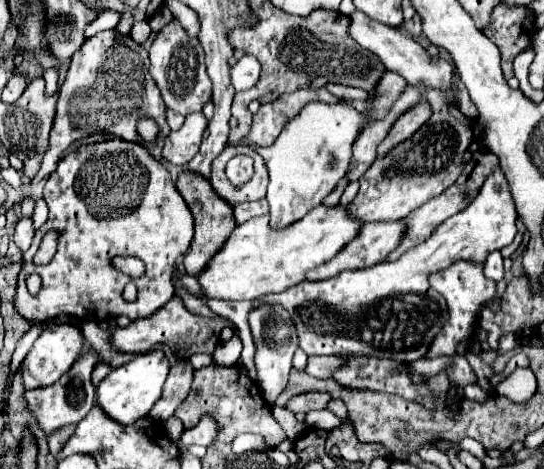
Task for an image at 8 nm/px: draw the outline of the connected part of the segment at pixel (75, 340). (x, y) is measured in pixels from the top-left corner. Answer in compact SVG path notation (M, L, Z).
M63 323L63 325L51 325L47 327L41 337L35 341L35 345L31 347L31 351L27 353L25 361L23 361L23 385L25 389L35 389L35 387L45 387L55 383L57 379L61 379L61 375L65 375L71 365L79 359L81 355L81 347L83 347L83 333L77 325L71 323Z

